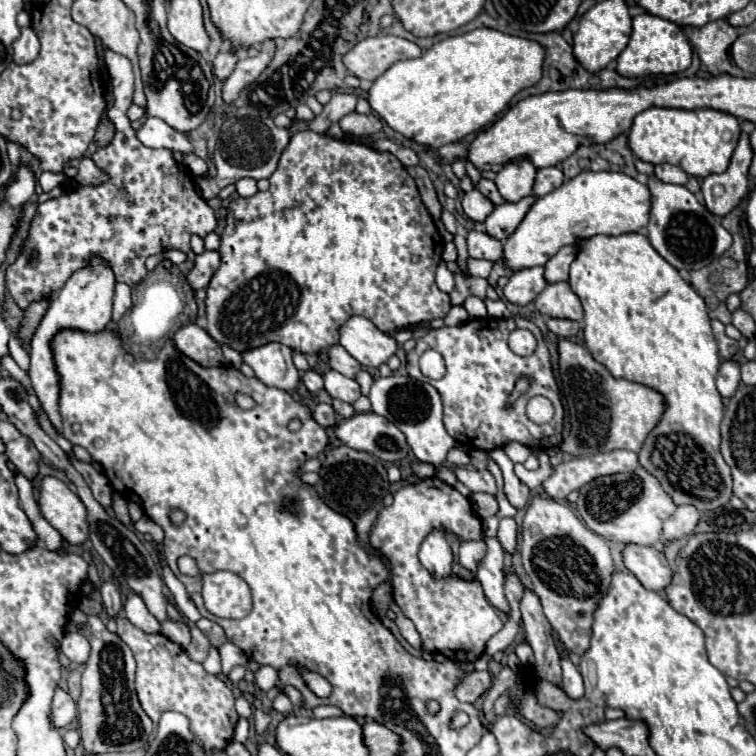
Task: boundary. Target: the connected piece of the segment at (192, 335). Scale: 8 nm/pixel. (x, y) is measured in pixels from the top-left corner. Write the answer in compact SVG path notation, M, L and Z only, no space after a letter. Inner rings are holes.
M186 324L174 334L174 344L176 348L186 354L188 358L196 360L198 364L210 368L210 366L222 366L224 356L218 344L210 340L210 334L200 328L198 324Z

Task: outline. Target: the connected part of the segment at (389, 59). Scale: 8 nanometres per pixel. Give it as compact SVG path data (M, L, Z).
M378 34L374 38L360 40L346 56L344 64L346 68L356 74L360 80L374 82L394 60L406 60L414 56L422 56L422 48L406 38L390 36L390 34Z

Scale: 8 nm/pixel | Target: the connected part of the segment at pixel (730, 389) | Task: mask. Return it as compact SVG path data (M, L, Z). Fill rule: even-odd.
M736 360L722 362L718 368L718 378L716 378L718 392L724 398L730 398L730 396L734 396L738 384L740 384L740 364Z

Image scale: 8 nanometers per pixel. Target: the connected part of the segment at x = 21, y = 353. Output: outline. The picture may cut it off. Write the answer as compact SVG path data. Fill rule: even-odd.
M12 336L10 338L10 342L8 342L8 348L10 348L10 356L16 360L16 364L20 366L20 368L28 368L30 366L30 356L28 356L28 352L20 346L20 342Z

